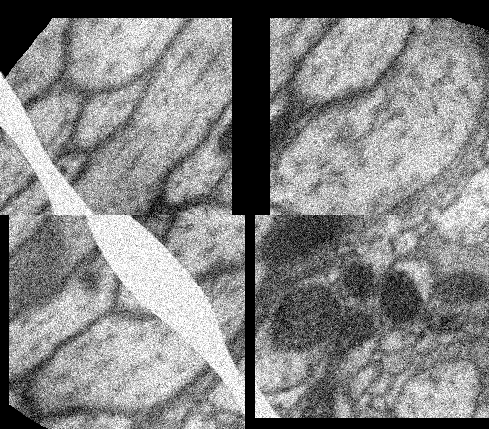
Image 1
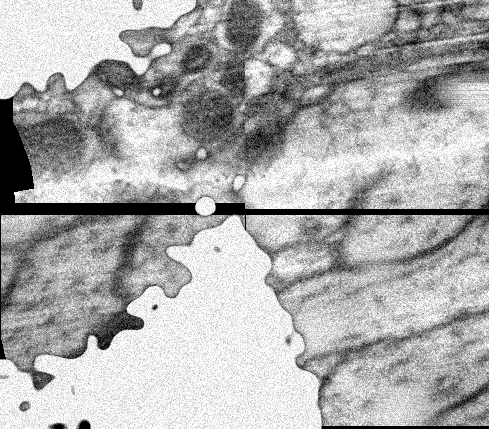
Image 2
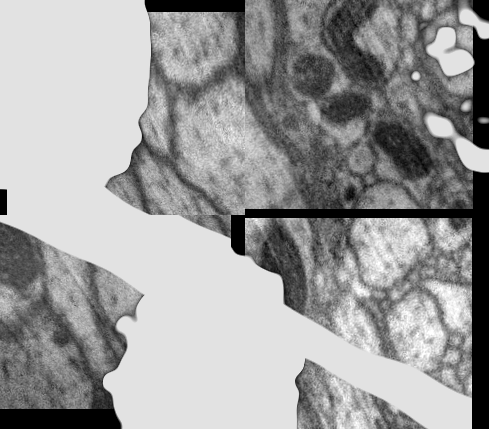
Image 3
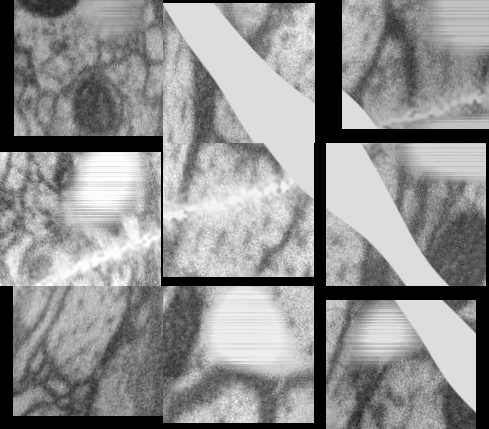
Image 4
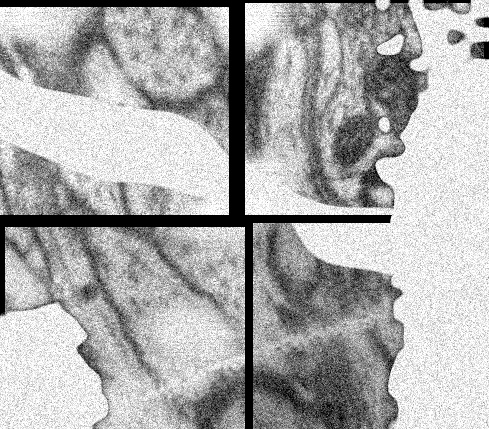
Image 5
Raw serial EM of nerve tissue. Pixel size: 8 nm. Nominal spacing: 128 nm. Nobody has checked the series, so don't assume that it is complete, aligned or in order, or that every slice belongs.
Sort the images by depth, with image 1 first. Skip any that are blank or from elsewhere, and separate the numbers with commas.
1, 2, 3, 4, 5

